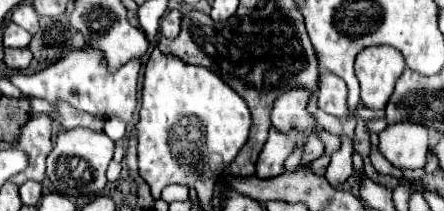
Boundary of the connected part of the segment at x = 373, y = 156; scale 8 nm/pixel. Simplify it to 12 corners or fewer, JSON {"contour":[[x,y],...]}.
{"contour":[[370,153],[374,169],[394,175],[394,169],[380,153]]}

